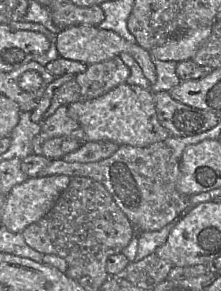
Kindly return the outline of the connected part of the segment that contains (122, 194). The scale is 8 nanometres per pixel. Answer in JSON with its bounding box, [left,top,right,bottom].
[43,141,190,234]

